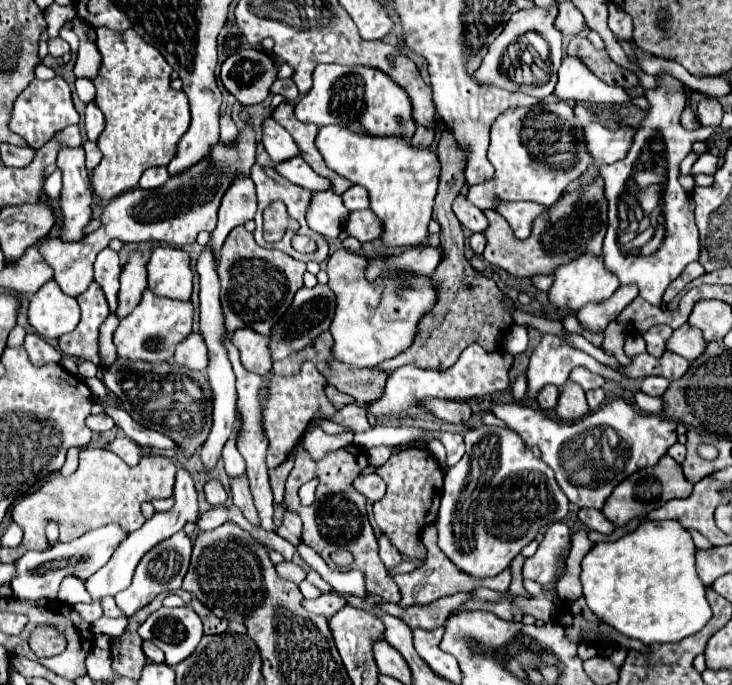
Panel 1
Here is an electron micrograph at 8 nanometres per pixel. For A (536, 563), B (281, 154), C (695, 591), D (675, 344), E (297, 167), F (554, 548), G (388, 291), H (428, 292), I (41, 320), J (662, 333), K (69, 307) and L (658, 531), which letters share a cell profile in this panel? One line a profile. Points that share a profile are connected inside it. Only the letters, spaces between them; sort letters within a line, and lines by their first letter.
A F
B
C L
D
E
G H
I K
J

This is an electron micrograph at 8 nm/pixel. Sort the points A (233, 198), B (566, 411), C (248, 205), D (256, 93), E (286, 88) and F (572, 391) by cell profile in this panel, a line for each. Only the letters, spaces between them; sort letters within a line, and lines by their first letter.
A C
B F
D
E

